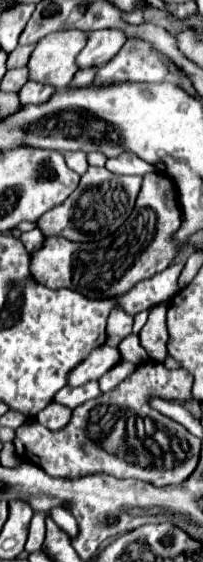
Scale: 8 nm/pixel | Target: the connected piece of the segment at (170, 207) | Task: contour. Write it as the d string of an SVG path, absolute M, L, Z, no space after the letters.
M165 173L143 175L131 217L111 237L95 243L73 243L63 237L47 237L43 247L31 255L31 275L49 289L73 289L91 299L117 299L133 285L171 265L179 243L171 237L181 225L181 207L175 181Z

